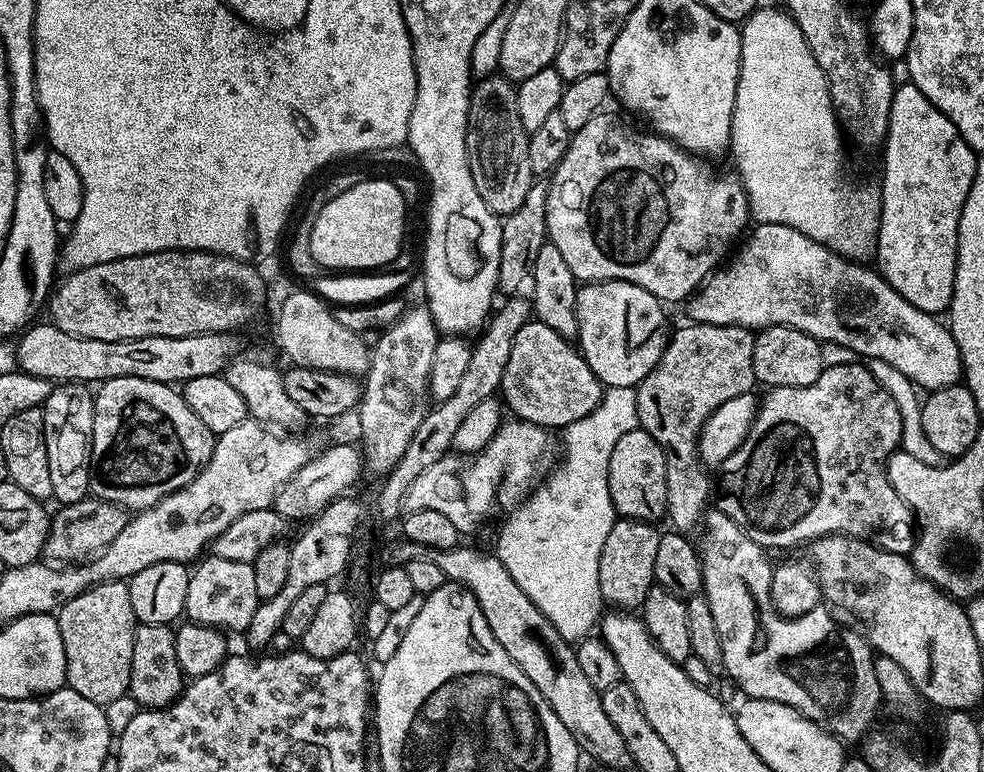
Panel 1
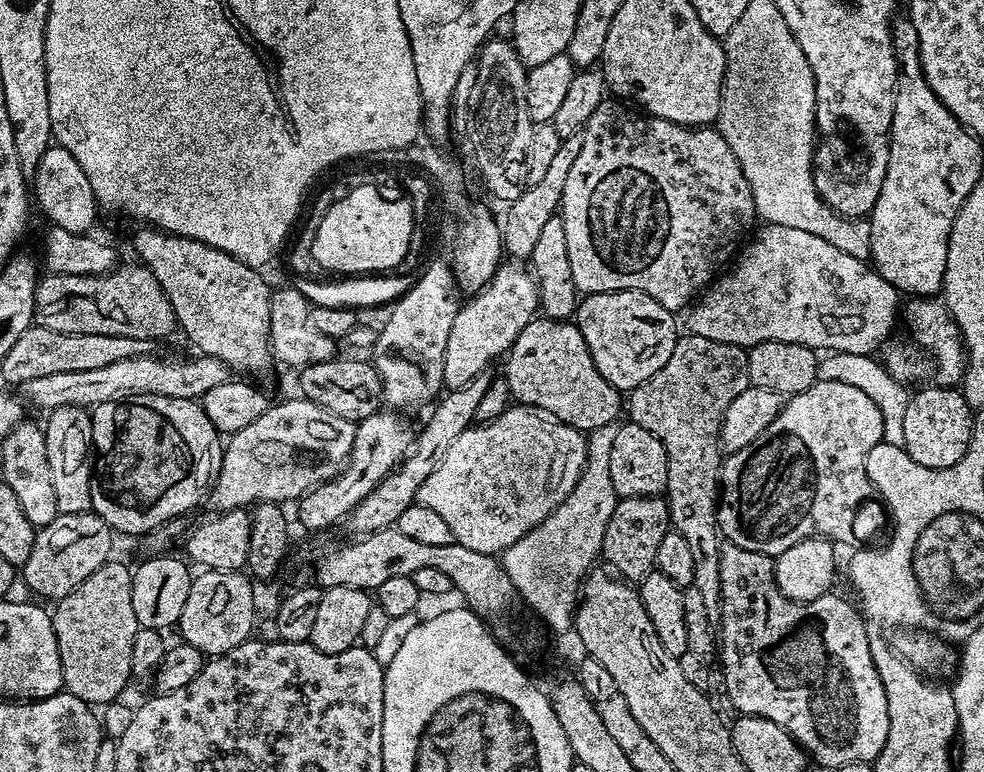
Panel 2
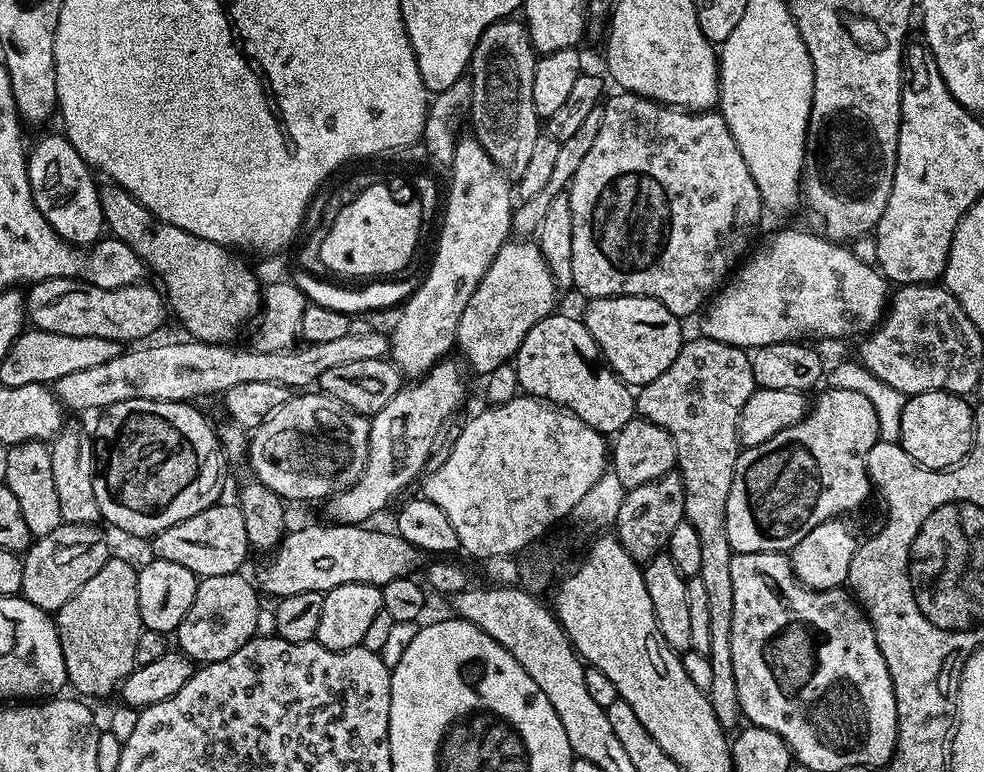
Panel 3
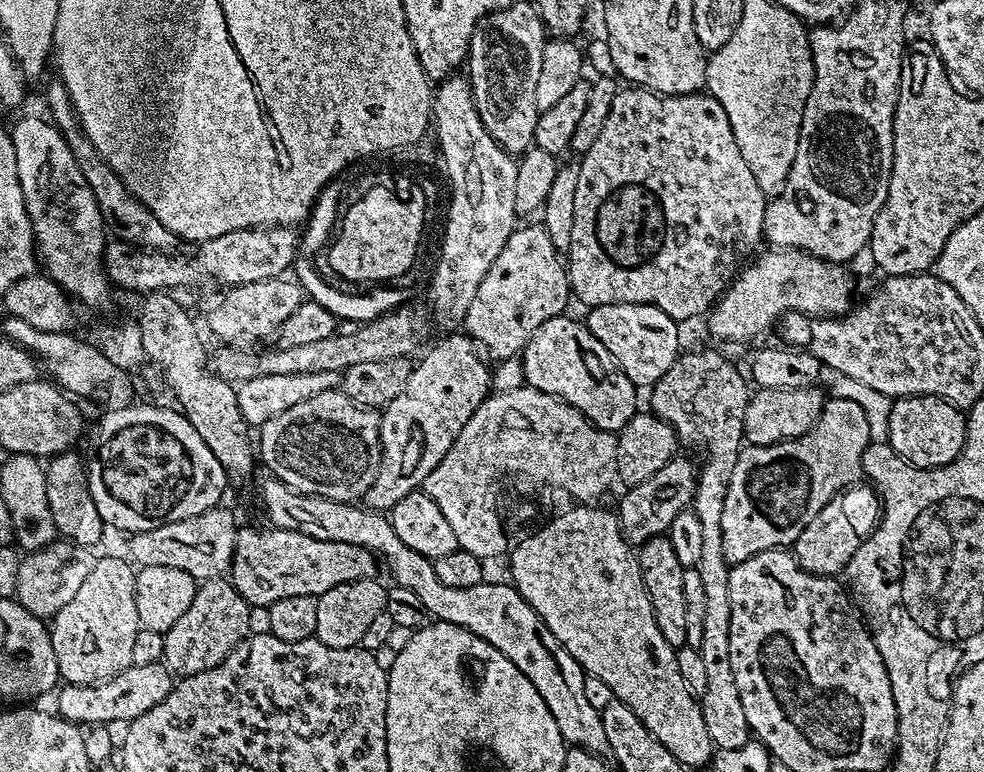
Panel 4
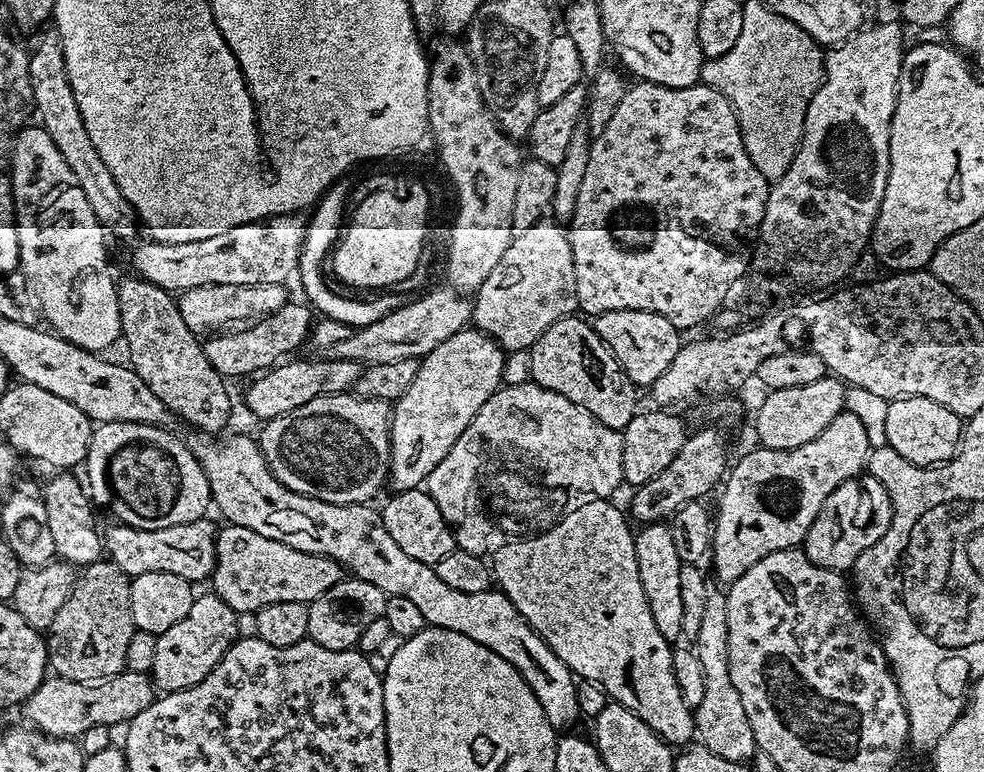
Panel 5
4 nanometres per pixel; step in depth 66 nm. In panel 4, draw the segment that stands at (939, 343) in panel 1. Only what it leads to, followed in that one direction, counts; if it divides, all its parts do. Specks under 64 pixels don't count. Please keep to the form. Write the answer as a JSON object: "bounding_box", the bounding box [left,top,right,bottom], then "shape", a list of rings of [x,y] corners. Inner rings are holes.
{"bounding_box":[707,250,856,340],"shape":[[[768,250],[765,256],[759,256],[741,267],[736,279],[707,313],[710,335],[720,340],[752,340],[793,312],[817,318],[841,317],[853,310],[856,280],[845,265],[831,264],[809,252],[795,250]]]}

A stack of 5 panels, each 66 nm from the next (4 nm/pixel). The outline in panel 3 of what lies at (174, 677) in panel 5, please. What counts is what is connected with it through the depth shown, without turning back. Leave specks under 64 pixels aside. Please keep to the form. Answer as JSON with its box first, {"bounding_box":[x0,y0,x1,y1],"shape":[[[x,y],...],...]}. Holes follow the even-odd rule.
{"bounding_box":[174,572,262,666],"shape":[[[231,572],[206,576],[197,583],[194,602],[174,633],[175,647],[189,660],[200,666],[222,662],[222,658],[230,658],[234,650],[256,635],[255,626],[262,601],[259,600],[257,585],[249,577],[248,580],[244,574]]]}

